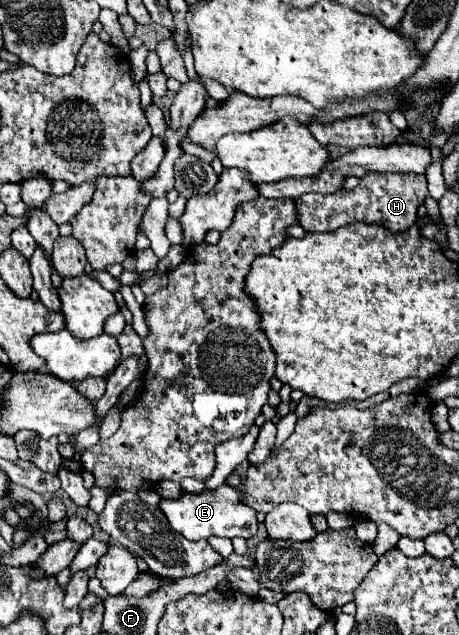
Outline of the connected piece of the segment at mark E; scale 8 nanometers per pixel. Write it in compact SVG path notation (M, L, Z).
M223 484L213 492L193 492L193 494L183 494L177 500L171 498L161 498L159 502L161 512L165 514L165 518L169 520L169 524L173 526L175 532L183 534L187 540L203 540L209 536L221 536L221 538L251 538L257 532L257 518L255 518L255 510L251 510L249 506L245 506L239 500L239 490Z

